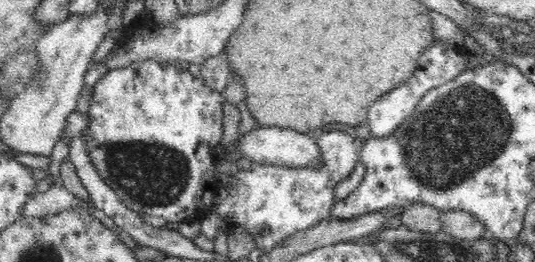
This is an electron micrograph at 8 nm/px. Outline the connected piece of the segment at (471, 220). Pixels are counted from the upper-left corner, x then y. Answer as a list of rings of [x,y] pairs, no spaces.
[[[442,210],[440,212],[442,230],[458,240],[483,238],[485,226],[472,213],[467,211]]]

